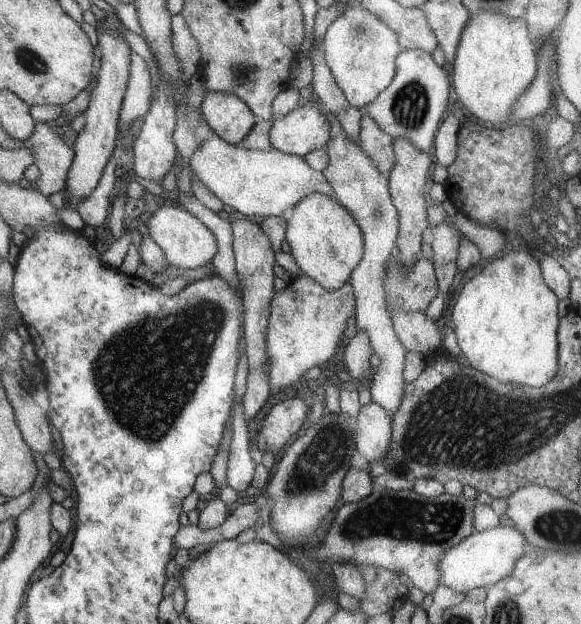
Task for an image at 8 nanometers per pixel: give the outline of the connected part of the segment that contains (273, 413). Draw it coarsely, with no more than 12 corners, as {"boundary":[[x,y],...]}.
{"boundary":[[297,396],[264,415],[256,449],[276,455],[307,425]]}

